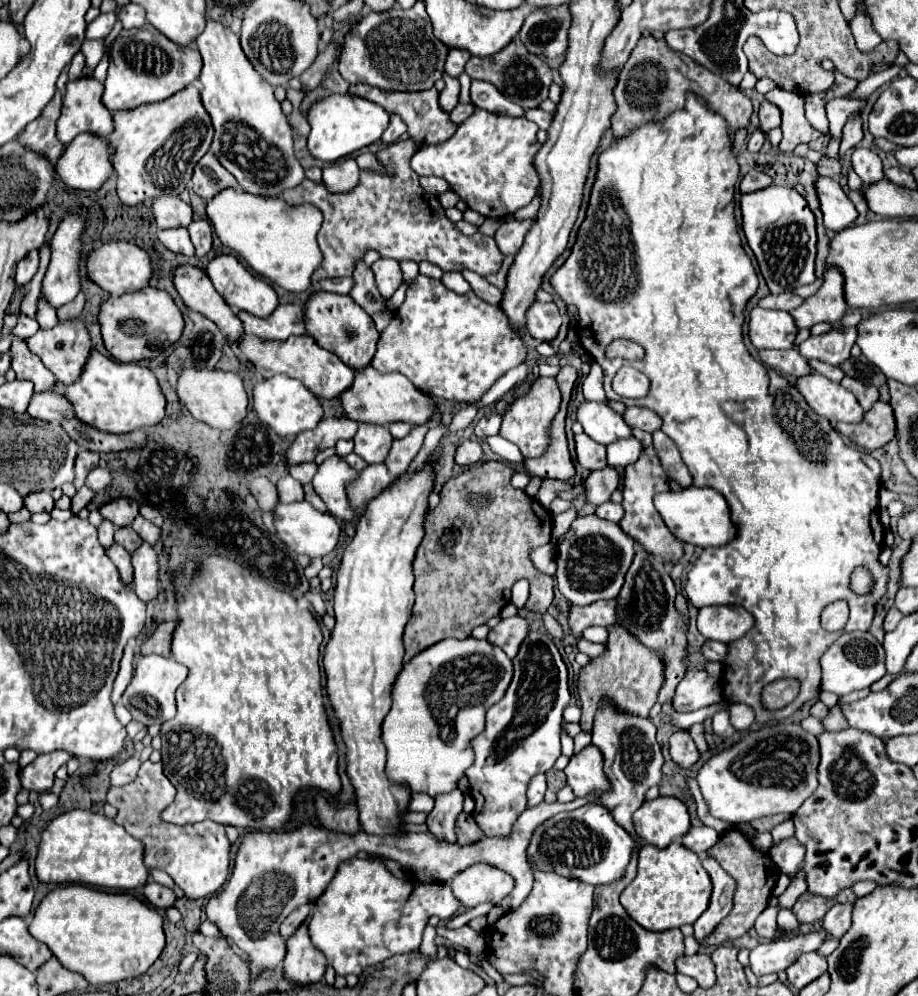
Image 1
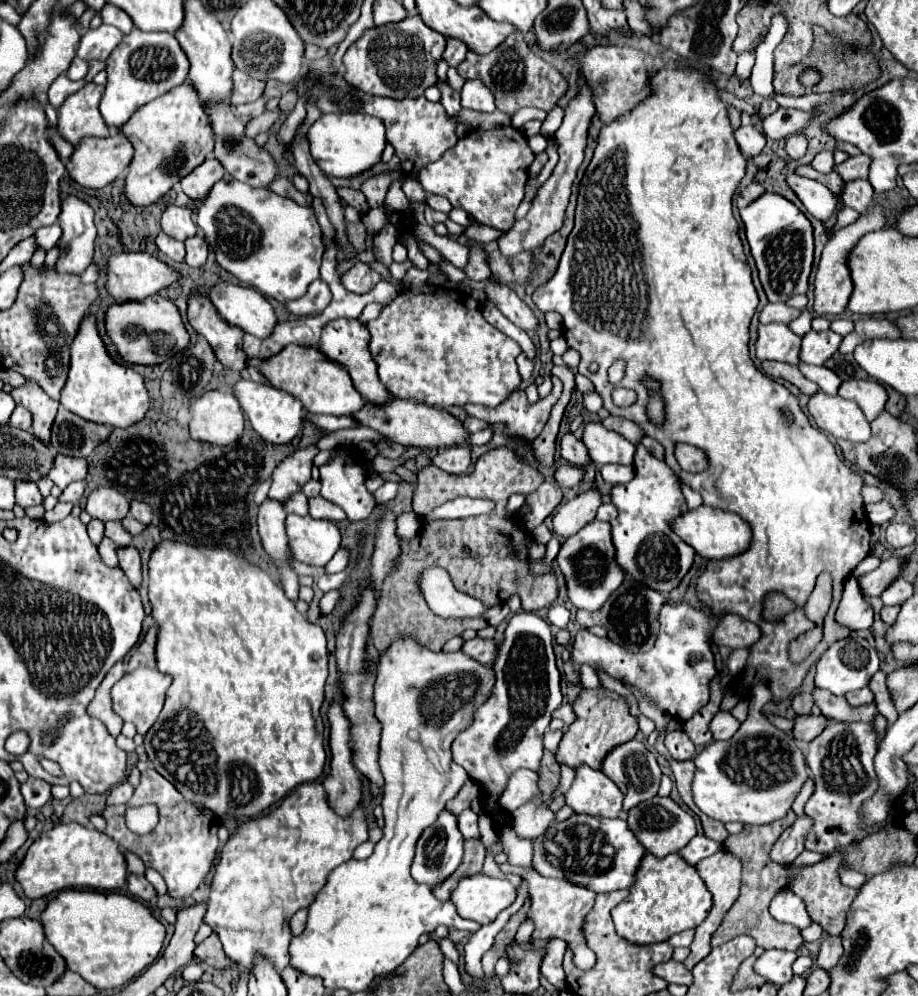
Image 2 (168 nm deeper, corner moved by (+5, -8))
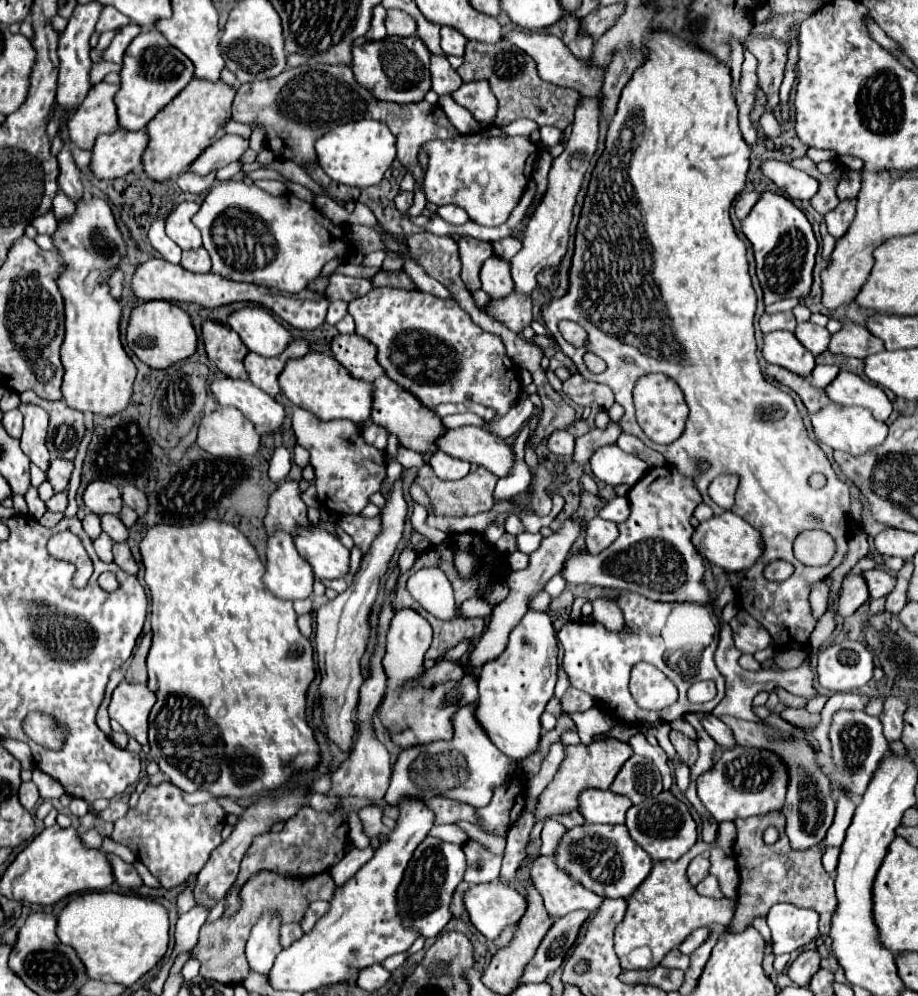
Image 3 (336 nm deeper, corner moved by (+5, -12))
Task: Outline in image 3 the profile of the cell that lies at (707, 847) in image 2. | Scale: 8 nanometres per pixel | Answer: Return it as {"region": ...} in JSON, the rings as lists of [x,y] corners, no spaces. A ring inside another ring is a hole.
{"region":[[[702,852],[702,854],[698,854],[698,856],[690,862],[690,866],[688,866],[688,878],[690,878],[692,886],[696,886],[700,880],[704,880],[704,878],[708,876],[708,866],[710,866],[708,856],[710,856],[708,852]]]}

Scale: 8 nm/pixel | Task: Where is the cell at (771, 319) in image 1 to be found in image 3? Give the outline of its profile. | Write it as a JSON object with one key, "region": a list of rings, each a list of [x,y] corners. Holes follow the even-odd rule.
{"region":[[[786,330],[764,334],[762,356],[766,362],[782,366],[800,376],[810,376],[816,366],[814,356],[810,356],[810,352],[798,342],[798,338]]]}

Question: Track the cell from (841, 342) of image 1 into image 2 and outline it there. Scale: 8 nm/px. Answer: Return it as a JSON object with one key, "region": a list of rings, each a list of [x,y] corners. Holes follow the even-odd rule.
{"region":[[[810,330],[804,338],[802,338],[802,352],[800,352],[800,360],[808,362],[808,364],[824,364],[840,346],[842,336],[834,334],[832,330],[824,330],[824,332],[816,332]]]}

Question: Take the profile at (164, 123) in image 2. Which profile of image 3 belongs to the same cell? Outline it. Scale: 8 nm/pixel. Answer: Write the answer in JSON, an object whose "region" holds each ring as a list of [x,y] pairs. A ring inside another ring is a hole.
{"region":[[[192,80],[180,96],[176,96],[168,106],[164,106],[152,120],[146,124],[148,134],[148,146],[142,154],[142,166],[148,178],[154,182],[170,180],[172,176],[186,172],[192,162],[216,140],[220,140],[226,130],[224,126],[232,118],[232,100],[234,100],[236,88],[220,82],[202,82]]]}

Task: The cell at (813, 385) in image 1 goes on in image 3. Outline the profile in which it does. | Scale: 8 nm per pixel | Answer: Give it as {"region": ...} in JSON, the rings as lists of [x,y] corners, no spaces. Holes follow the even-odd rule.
{"region":[[[828,404],[826,408],[818,410],[812,414],[812,426],[816,432],[816,438],[824,444],[828,444],[834,450],[844,450],[848,454],[860,456],[862,452],[882,444],[882,440],[888,434],[888,426],[884,422],[874,420],[874,416],[862,408],[862,406],[838,406],[838,404]]]}

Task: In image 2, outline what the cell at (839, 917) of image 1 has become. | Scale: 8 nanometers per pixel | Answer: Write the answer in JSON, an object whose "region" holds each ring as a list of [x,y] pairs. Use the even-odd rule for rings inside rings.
{"region":[[[828,936],[822,940],[820,944],[820,954],[816,964],[828,972],[828,968],[834,968],[834,964],[838,964],[838,960],[842,958],[842,944],[840,944],[840,936]]]}

